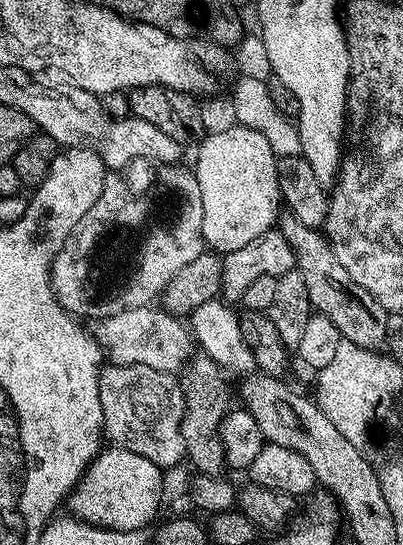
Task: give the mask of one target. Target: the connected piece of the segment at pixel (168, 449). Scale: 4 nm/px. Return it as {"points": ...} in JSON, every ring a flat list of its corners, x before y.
{"points":[[108,364,100,371,98,392,104,413,104,438,111,445,146,456,150,464,164,472,185,461,180,427,184,419,184,388,173,375,146,368,146,364]]}

